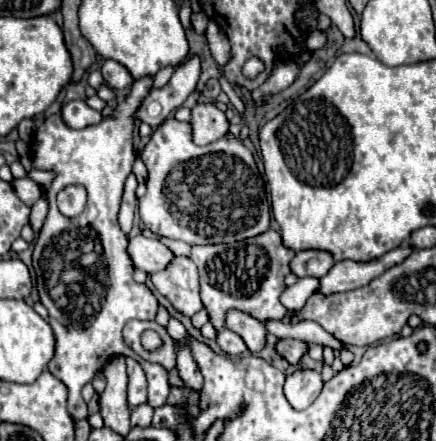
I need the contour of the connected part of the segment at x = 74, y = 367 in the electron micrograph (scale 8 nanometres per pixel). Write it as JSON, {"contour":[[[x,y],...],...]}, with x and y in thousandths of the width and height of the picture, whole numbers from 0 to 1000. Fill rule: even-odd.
{"contour":[[[326,177],[326,181],[312,181],[307,190],[303,190],[303,204],[298,204],[298,213],[294,213],[294,222],[284,227],[284,231],[275,231],[271,236],[271,245],[261,249],[261,259],[257,263],[248,263],[248,268],[239,268],[229,281],[220,281],[220,286],[197,286],[197,290],[188,290],[188,295],[170,295],[170,290],[156,290],[151,281],[147,281],[147,272],[142,272],[142,263],[138,259],[119,259],[115,268],[106,268],[106,277],[83,295],[83,304],[78,304],[78,327],[73,327],[73,381],[87,381],[87,385],[119,385],[119,390],[128,390],[128,404],[119,408],[119,417],[115,417],[115,426],[106,426],[106,440],[110,440],[110,458],[115,458],[115,481],[110,481],[110,490],[106,490],[106,503],[101,503],[101,512],[96,512],[96,522],[87,526],[87,540],[78,544],[83,553],[78,553],[78,576],[73,576],[73,603],[78,603],[78,617],[83,617],[83,653],[87,653],[87,671],[92,671],[92,685],[106,694],[106,703],[110,703],[110,735],[119,739],[119,748],[124,748],[124,762],[128,762],[128,803],[124,803],[124,812],[110,821],[110,839],[133,857],[133,862],[142,862],[147,871],[151,871],[151,880],[156,880],[156,934],[165,939],[165,948],[170,952],[188,952],[188,948],[197,948],[202,943],[202,930],[197,930],[197,912],[188,907],[188,880],[202,871],[202,866],[211,866],[211,857],[234,839],[234,830],[257,812],[257,807],[284,807],[284,812],[294,812],[294,807],[303,807],[303,816],[312,816],[326,834],[330,834],[330,844],[335,844],[335,862],[339,862],[339,916],[349,921],[349,925],[362,925],[362,921],[372,921],[376,912],[381,912],[381,898],[385,898],[385,889],[390,889],[390,871],[385,871],[385,848],[381,848],[381,839],[372,834],[372,830],[362,830],[362,825],[344,825],[344,821],[330,821],[321,807],[312,807],[289,780],[284,780],[284,771],[280,771],[280,744],[284,744],[284,735],[294,730],[294,726],[303,726],[303,721],[321,721],[321,726],[353,726],[353,717],[358,717],[358,698],[362,698],[362,680],[358,680],[358,671],[344,662],[344,653],[335,649],[335,644],[317,644],[317,639],[307,639],[307,630],[303,630],[303,617],[307,617],[307,608],[303,608],[303,585],[294,580],[294,535],[275,522],[275,512],[271,512],[271,499],[266,499],[266,490],[271,490],[271,472],[275,472],[275,449],[280,449],[280,422],[284,422],[284,408],[289,408],[289,399],[303,390],[303,372],[307,372],[307,340],[303,340],[303,295],[307,295],[307,254],[317,249],[317,240],[321,240],[321,231],[326,231],[326,222],[344,209],[344,200],[349,200],[349,177]],[[156,417],[188,417],[197,431],[202,431],[202,467],[197,467],[197,476],[179,490],[179,494],[151,494],[151,490],[142,490],[138,485],[138,476],[133,476],[133,467],[128,467],[128,440],[142,431],[142,426],[151,426]],[[197,549],[211,558],[211,549],[225,549],[229,553],[229,562],[234,562],[234,576],[225,580],[216,567],[193,567],[193,571],[206,571],[211,580],[206,585],[197,585],[202,576],[193,576],[193,571],[183,571],[179,562],[197,562]]]}

